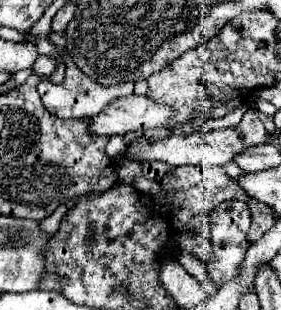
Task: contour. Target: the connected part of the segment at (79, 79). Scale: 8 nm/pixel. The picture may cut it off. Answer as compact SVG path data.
M59 51L66 62L66 80L62 84L52 84L52 82L40 82L40 98L44 108L50 114L56 114L60 118L90 118L96 116L102 108L106 108L112 100L120 98L120 96L130 96L134 90L132 82L120 84L120 86L100 86L94 80L90 80L88 76L82 74L80 68L76 68L76 64L72 62L72 58Z

